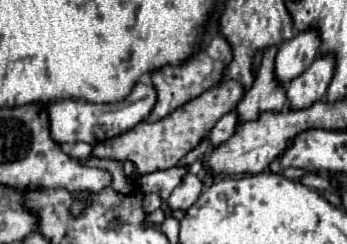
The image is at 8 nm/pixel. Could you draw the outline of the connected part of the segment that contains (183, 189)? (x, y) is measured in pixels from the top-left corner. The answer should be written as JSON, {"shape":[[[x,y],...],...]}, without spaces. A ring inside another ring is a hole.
{"shape":[[[187,172],[183,176],[181,184],[173,190],[173,194],[167,200],[167,204],[171,206],[171,210],[187,210],[187,208],[191,208],[197,202],[201,192],[203,192],[203,184],[201,184],[199,176]]]}

